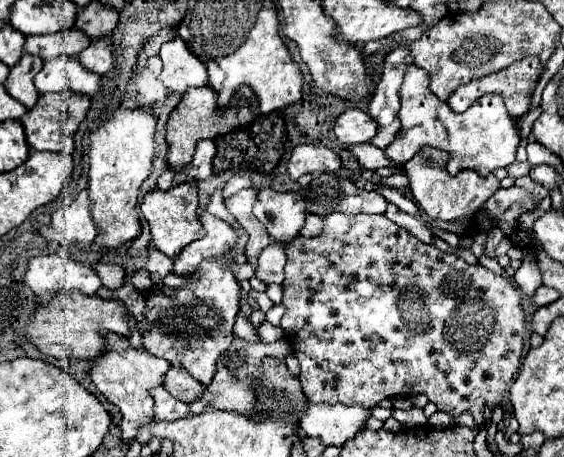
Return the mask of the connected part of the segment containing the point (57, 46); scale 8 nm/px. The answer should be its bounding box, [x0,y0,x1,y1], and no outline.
[24,28,90,60]

